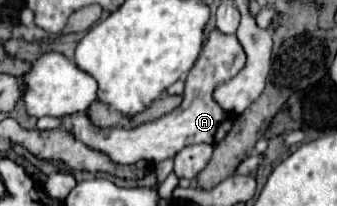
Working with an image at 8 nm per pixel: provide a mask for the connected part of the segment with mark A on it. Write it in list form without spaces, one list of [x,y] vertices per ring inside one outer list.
[[[211,29],[207,33],[207,39],[201,47],[201,53],[199,53],[195,65],[191,67],[191,71],[185,79],[185,99],[173,113],[159,117],[155,121],[143,123],[135,129],[121,129],[121,127],[99,129],[89,121],[89,115],[85,115],[85,113],[65,115],[61,121],[65,123],[65,129],[71,129],[75,139],[79,139],[87,149],[105,153],[113,163],[121,163],[121,165],[131,165],[131,163],[139,163],[139,161],[159,163],[163,159],[177,155],[187,145],[193,145],[193,143],[217,145],[227,135],[227,131],[233,125],[233,117],[215,103],[213,89],[219,83],[235,77],[243,65],[245,65],[245,53],[243,53],[237,37],[221,33],[219,29]]]

